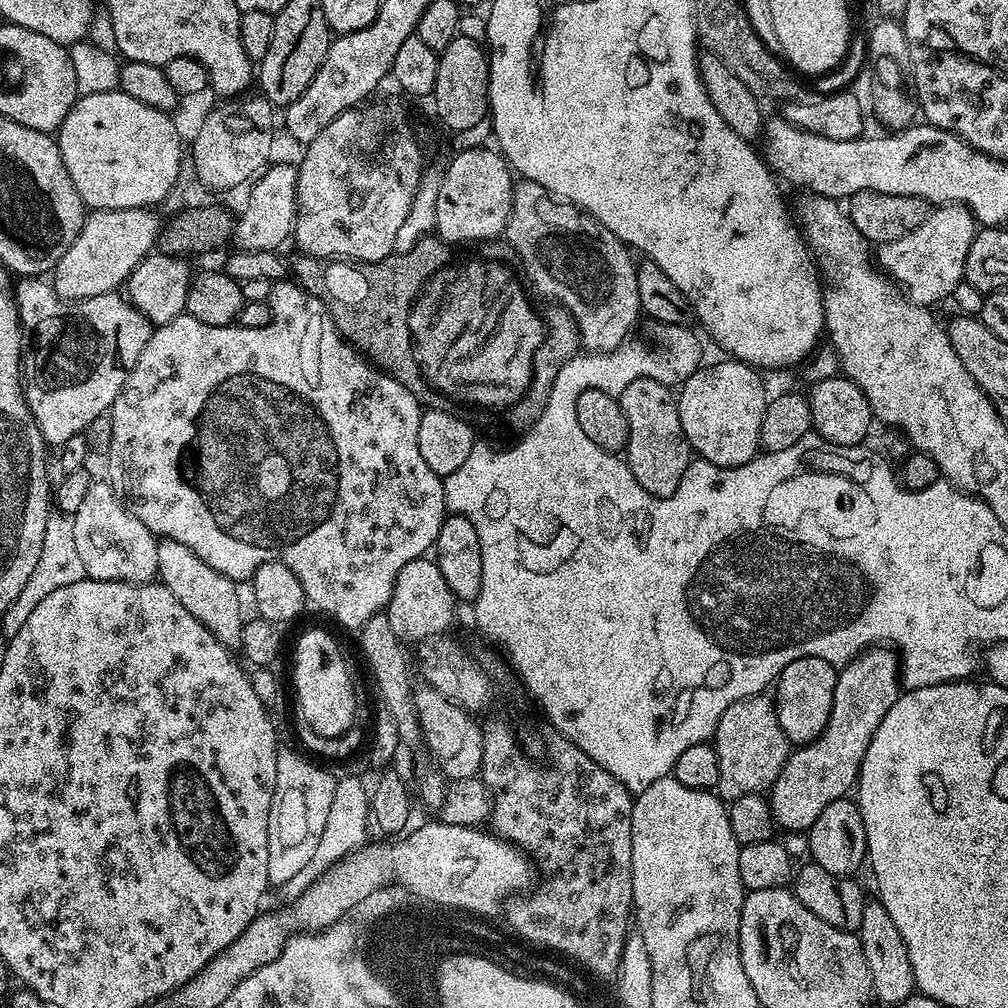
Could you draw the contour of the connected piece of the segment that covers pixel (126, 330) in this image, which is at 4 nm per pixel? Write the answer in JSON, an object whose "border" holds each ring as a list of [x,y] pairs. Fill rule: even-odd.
{"border":[[[40,278],[21,279],[14,291],[20,325],[26,333],[26,351],[22,357],[24,397],[42,430],[45,445],[59,446],[81,435],[88,430],[84,428],[111,409],[138,362],[138,354],[150,342],[154,326],[119,291],[69,302],[56,293],[51,283]]]}

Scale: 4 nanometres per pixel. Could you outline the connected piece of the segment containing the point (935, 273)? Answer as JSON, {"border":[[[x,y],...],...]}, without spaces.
{"border":[[[942,204],[929,211],[926,222],[918,230],[910,230],[910,234],[894,242],[879,245],[874,260],[912,303],[933,306],[939,300],[947,301],[964,280],[966,254],[970,254],[970,242],[974,242],[977,231],[972,212],[963,204]]]}

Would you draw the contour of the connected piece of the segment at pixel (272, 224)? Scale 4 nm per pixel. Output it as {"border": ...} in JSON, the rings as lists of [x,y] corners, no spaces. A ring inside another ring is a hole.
{"border":[[[276,164],[263,169],[251,181],[244,200],[244,209],[234,220],[234,244],[240,250],[277,251],[279,244],[289,243],[296,226],[296,169],[297,165]]]}

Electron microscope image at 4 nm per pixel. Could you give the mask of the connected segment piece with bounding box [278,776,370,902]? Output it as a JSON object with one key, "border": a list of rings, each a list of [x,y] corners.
{"border":[[[348,776],[345,780],[337,779],[334,798],[330,801],[330,815],[327,816],[326,827],[318,838],[318,846],[303,870],[298,870],[294,878],[279,884],[278,892],[284,899],[281,901],[297,900],[319,876],[326,874],[326,870],[330,870],[339,860],[346,858],[351,852],[357,852],[359,848],[369,843],[368,824],[370,828],[370,792],[366,784],[364,788],[363,782],[356,776]]]}

